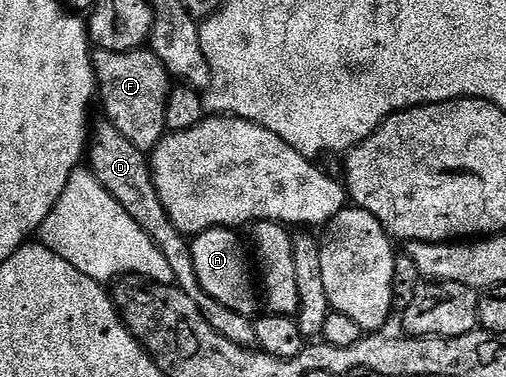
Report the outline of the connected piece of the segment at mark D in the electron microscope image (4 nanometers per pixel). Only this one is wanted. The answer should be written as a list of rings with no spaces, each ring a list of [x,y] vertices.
[[[101,120],[98,126],[96,123],[92,127],[87,143],[87,166],[93,171],[95,180],[99,180],[99,184],[103,184],[103,188],[107,188],[107,192],[111,192],[115,200],[119,200],[123,212],[127,212],[127,216],[131,216],[131,220],[135,220],[135,224],[139,224],[139,228],[147,232],[147,236],[151,236],[151,244],[155,244],[155,248],[159,248],[159,252],[163,252],[167,259],[174,283],[180,290],[187,292],[191,300],[195,300],[199,312],[203,312],[203,320],[207,320],[207,324],[211,324],[211,328],[215,328],[219,336],[231,340],[231,344],[246,348],[256,347],[257,328],[254,319],[248,314],[231,312],[231,308],[219,304],[214,298],[207,296],[207,292],[203,292],[199,276],[195,276],[195,260],[191,256],[190,239],[181,234],[175,224],[171,224],[153,183],[153,167],[146,151],[135,148],[135,144],[131,144],[131,140],[127,140],[127,136],[123,136],[123,132],[115,128],[115,124]]]

